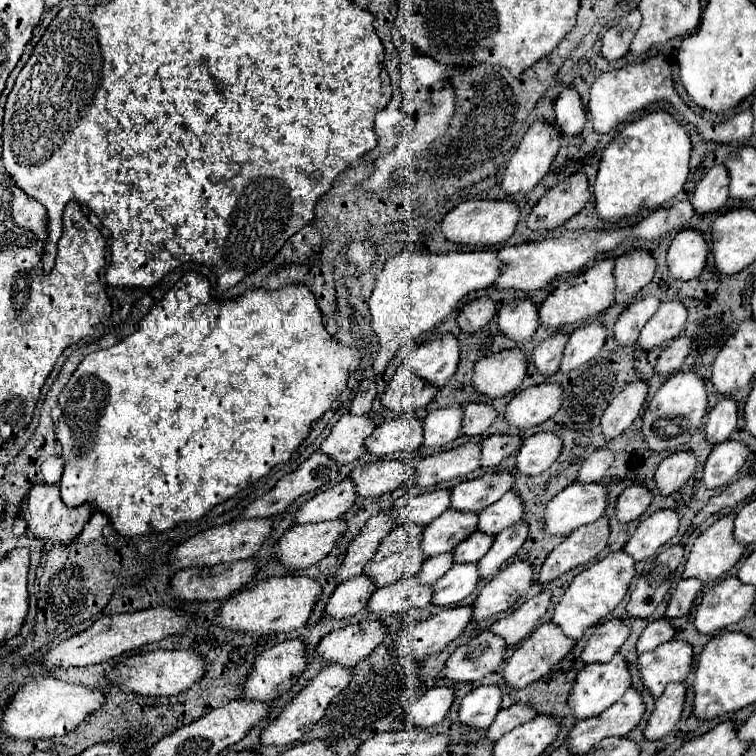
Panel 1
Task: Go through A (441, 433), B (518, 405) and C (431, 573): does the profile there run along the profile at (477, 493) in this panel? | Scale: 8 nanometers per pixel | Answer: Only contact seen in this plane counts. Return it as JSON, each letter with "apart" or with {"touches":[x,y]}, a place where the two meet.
{"A":"apart","B":"apart","C":"apart"}

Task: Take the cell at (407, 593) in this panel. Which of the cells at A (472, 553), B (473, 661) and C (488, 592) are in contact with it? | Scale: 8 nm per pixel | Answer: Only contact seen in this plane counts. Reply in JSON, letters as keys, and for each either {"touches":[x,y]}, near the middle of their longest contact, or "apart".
{"A":"apart","B":"apart","C":"apart"}

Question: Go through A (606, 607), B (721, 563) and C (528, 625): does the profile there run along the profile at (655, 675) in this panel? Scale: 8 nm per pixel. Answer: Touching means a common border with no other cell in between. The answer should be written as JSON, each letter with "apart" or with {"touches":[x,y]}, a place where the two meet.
{"A":"apart","B":"apart","C":"apart"}

